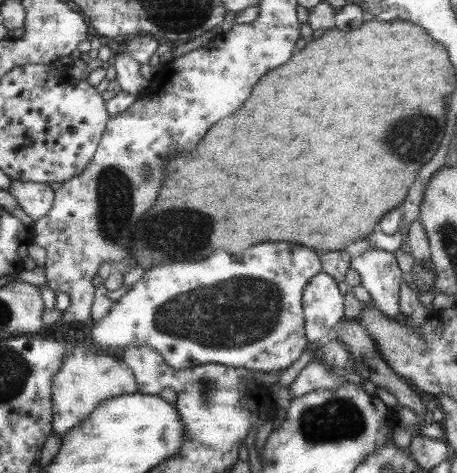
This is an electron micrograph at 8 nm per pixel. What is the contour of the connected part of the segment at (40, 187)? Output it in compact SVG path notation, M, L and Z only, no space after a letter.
M13 178L9 192L24 212L34 221L49 214L55 204L55 190L48 183L15 180Z

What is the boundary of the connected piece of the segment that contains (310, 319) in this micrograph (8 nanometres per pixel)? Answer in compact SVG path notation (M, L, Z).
M319 272L310 279L303 292L302 304L307 340L311 342L329 335L329 330L343 316L343 296L327 273Z

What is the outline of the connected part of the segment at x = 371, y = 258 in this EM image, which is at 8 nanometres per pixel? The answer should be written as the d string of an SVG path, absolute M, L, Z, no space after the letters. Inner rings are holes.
M367 248L356 258L350 259L350 267L359 274L360 285L372 301L372 306L390 319L399 314L399 283L401 271L393 252Z

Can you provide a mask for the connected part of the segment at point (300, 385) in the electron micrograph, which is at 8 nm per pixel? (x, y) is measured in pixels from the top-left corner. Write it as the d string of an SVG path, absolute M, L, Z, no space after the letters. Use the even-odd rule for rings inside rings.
M313 359L288 387L290 395L295 398L317 389L337 389L347 382L349 381L337 377L334 371L329 371L320 361Z

